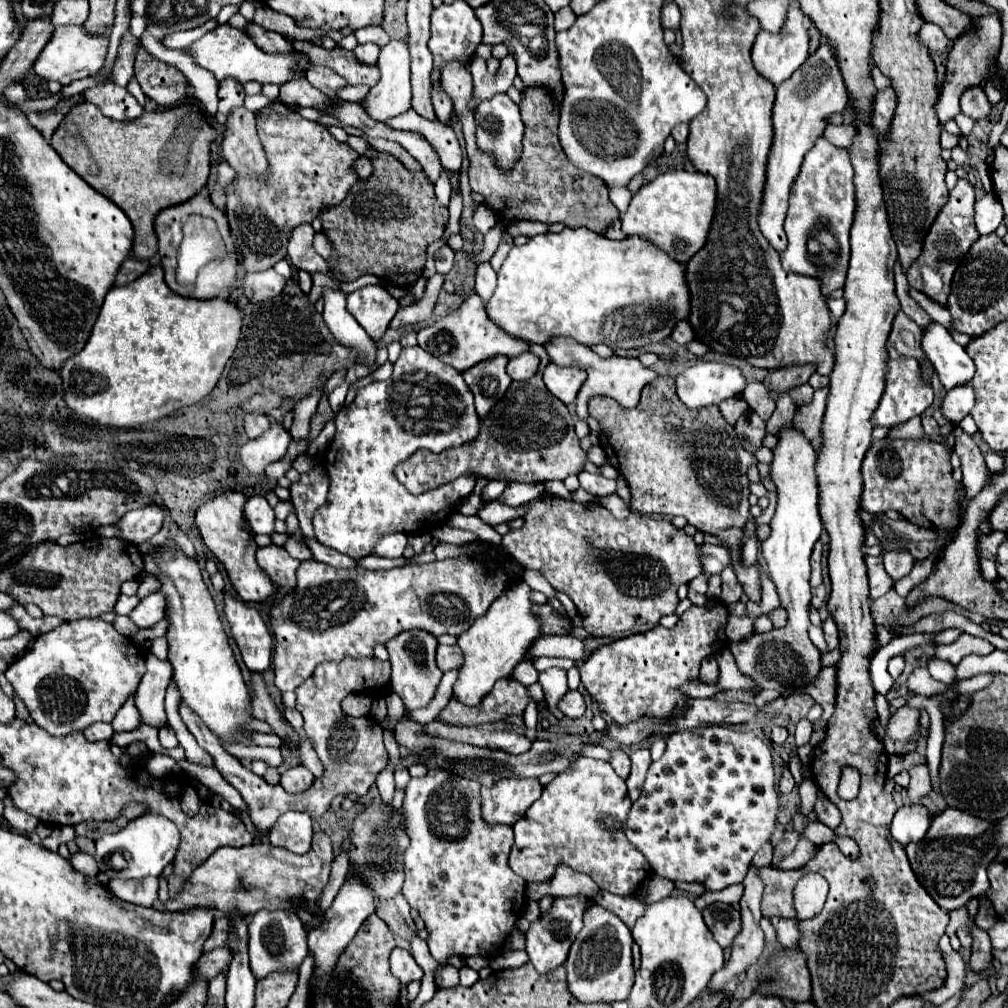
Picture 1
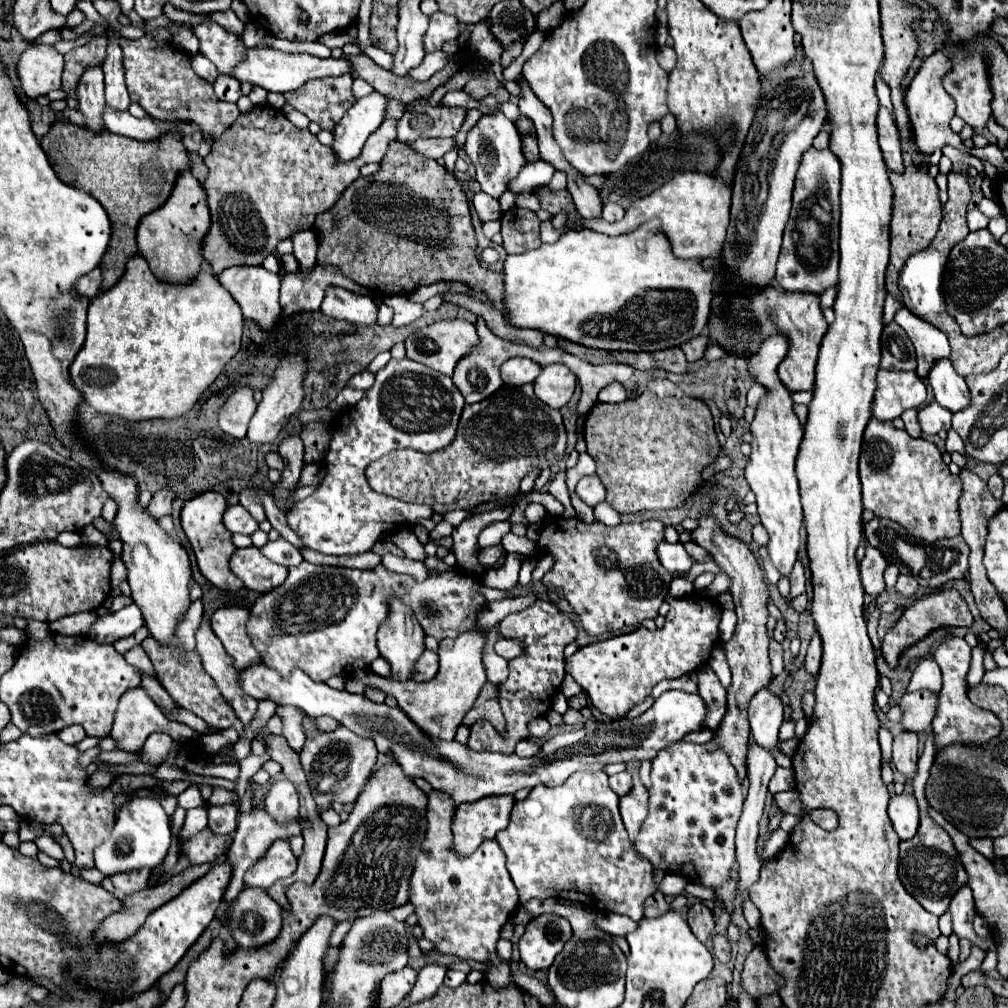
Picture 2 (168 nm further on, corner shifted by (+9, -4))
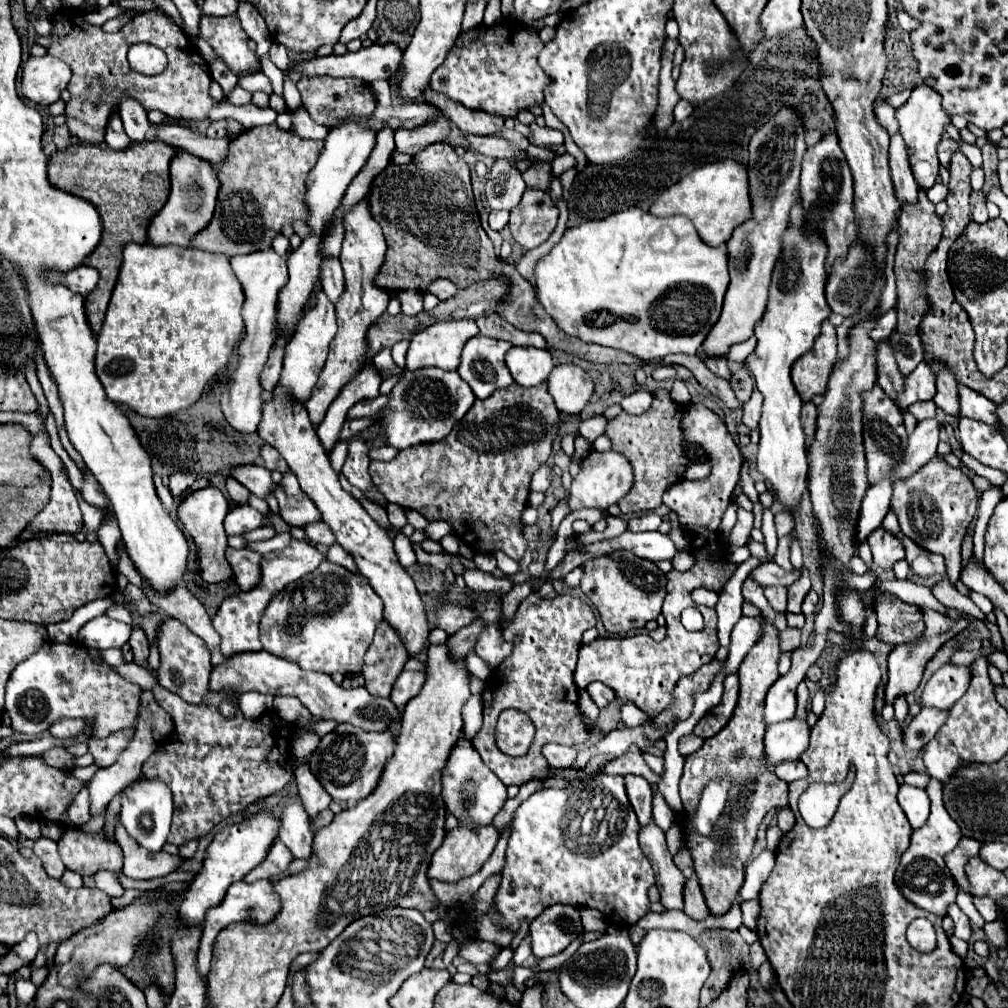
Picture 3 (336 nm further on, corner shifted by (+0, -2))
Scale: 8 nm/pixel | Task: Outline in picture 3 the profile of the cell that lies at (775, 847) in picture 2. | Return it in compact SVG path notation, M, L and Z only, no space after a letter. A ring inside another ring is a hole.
M764 850L758 858L754 858L748 866L746 866L744 886L740 888L740 898L742 900L752 900L758 898L760 888L764 884L764 880L768 878L768 874L774 868L774 854Z

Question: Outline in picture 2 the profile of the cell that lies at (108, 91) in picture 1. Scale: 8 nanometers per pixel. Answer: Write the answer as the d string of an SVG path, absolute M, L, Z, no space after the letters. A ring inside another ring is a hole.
M105 106L101 118L105 130L119 136L127 136L135 140L153 140L159 136L159 130L155 128L151 118L135 118L127 110L119 112L111 106Z

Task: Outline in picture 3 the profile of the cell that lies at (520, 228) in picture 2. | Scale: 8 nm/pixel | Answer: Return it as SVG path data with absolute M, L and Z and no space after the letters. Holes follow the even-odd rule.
M526 190L520 204L510 212L510 232L514 240L532 250L548 240L558 222L558 208L542 190Z

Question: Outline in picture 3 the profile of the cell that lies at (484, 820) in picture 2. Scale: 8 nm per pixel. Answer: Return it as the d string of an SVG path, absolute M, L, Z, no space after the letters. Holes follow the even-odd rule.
M492 824L486 828L478 828L478 830L468 830L466 826L454 828L452 832L446 834L442 846L432 856L432 862L428 868L428 878L442 880L442 882L458 882L466 876L476 874L484 866L484 862L490 858L496 842L498 842L498 832L494 830Z

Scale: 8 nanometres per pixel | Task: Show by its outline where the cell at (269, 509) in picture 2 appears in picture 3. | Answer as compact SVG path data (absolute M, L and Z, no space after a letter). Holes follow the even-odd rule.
M246 464L246 466L236 466L232 468L232 478L236 478L242 486L246 486L250 492L256 496L264 498L266 494L272 492L272 480L270 480L270 470L258 464Z

